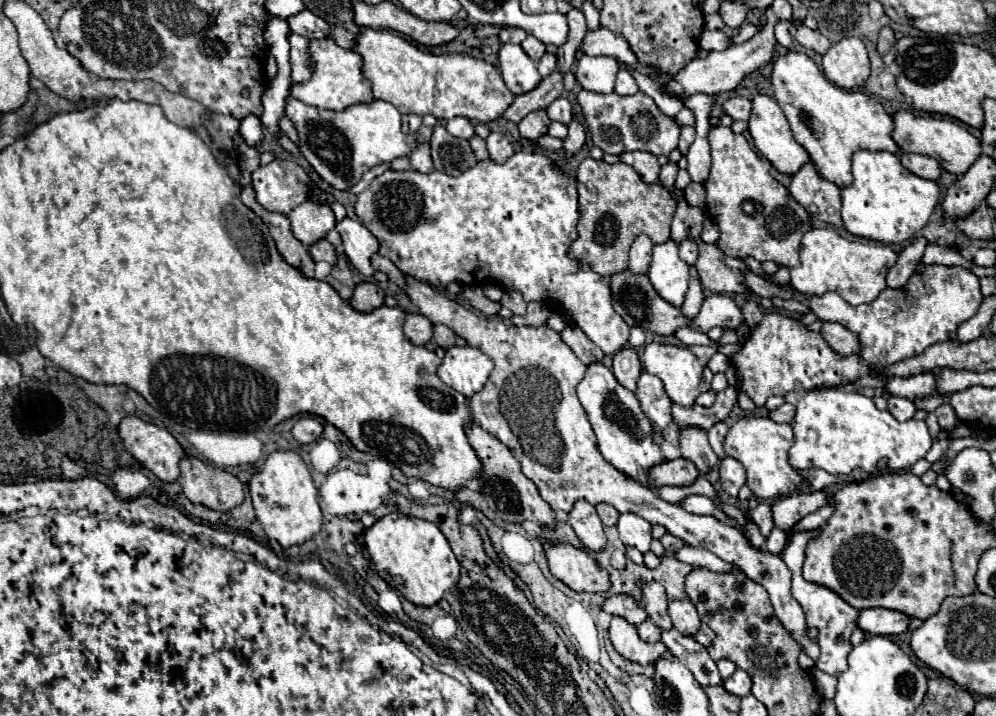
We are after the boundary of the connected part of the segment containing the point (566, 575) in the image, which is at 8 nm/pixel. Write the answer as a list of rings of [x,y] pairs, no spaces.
[[[570,544],[544,546],[550,572],[576,592],[606,592],[610,588],[608,572],[586,552]]]

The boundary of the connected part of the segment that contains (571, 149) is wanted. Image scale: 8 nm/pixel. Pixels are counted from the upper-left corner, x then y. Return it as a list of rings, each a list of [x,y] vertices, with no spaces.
[[[572,118],[572,122],[568,124],[568,136],[564,138],[564,150],[568,154],[576,154],[586,142],[586,128],[576,120]]]

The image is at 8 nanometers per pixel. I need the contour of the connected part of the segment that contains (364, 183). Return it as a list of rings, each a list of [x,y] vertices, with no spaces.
[[[380,164],[380,166],[376,166],[376,168],[372,168],[370,172],[366,172],[366,174],[362,176],[362,180],[360,180],[354,188],[350,188],[350,192],[352,192],[352,194],[360,194],[360,192],[364,192],[364,190],[372,184],[372,180],[374,180],[376,176],[380,176],[382,172],[386,172],[388,168],[390,168],[388,164]]]

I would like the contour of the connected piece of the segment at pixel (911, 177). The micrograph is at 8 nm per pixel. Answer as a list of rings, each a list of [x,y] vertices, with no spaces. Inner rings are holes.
[[[860,150],[852,158],[852,174],[854,182],[842,190],[844,228],[854,236],[882,244],[898,244],[914,238],[928,224],[940,198],[938,184],[908,172],[900,164],[898,154]]]

